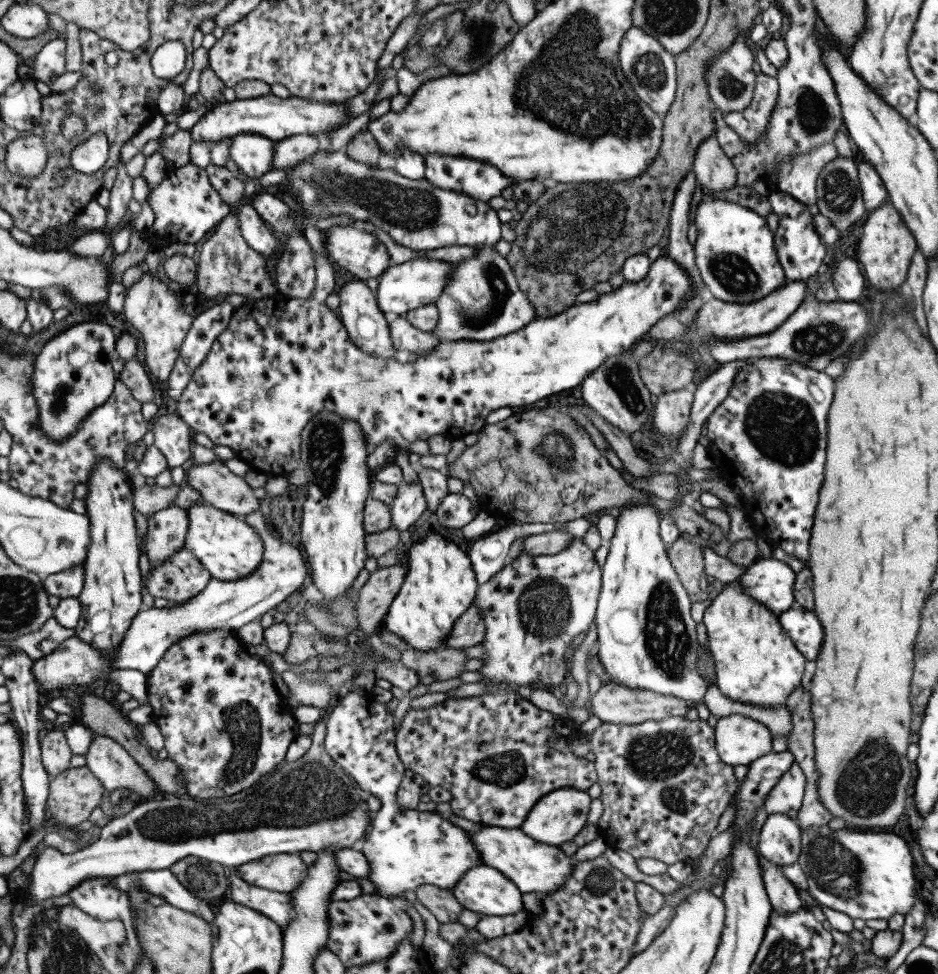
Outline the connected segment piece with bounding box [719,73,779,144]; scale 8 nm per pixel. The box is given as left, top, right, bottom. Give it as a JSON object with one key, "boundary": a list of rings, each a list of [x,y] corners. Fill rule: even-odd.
{"boundary":[[[761,73],[756,75],[756,80],[750,106],[739,112],[719,117],[724,125],[732,128],[742,137],[742,141],[750,144],[758,141],[760,135],[764,133],[774,107],[776,107],[779,93],[777,77]]]}

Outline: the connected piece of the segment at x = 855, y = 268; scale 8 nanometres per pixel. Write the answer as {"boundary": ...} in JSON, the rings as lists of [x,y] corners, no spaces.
{"boundary":[[[847,258],[834,266],[832,277],[838,298],[848,302],[858,300],[866,286],[864,275],[854,259]]]}

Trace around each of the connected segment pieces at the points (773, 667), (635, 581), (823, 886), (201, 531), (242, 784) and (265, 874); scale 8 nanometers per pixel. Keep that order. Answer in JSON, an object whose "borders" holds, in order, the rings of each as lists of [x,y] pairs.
{"borders":[[[[740,578],[724,584],[703,615],[707,647],[716,666],[716,686],[734,702],[786,706],[788,696],[802,682],[806,657],[780,626],[777,614],[745,596],[743,591]]],[[[645,503],[644,505],[629,505],[629,508],[622,508],[622,513],[616,518],[617,526],[616,533],[610,542],[610,549],[605,563],[602,565],[602,584],[597,603],[597,612],[595,615],[595,623],[597,628],[598,639],[596,643],[596,653],[602,660],[602,666],[606,670],[606,674],[610,676],[612,682],[622,684],[630,690],[652,690],[656,694],[662,696],[674,696],[674,698],[682,698],[686,702],[694,702],[694,708],[698,710],[699,718],[706,720],[709,716],[708,707],[704,702],[704,696],[708,690],[708,683],[706,679],[702,679],[702,675],[698,673],[698,646],[700,645],[697,640],[696,622],[692,619],[691,605],[688,591],[684,585],[680,583],[678,573],[676,573],[674,565],[670,562],[667,555],[667,548],[662,543],[659,536],[660,515],[657,514],[653,503]]],[[[829,826],[818,828],[801,828],[802,852],[798,856],[800,864],[808,882],[807,891],[820,904],[844,912],[850,918],[860,920],[888,920],[894,914],[906,916],[916,904],[916,877],[914,877],[914,858],[910,853],[910,847],[900,836],[894,836],[887,832],[862,832],[858,829],[842,828],[842,830],[830,830]]],[[[193,504],[185,510],[188,512],[189,526],[184,547],[200,560],[212,578],[238,580],[250,575],[260,565],[264,557],[263,541],[244,520],[205,504]]],[[[218,628],[178,640],[147,674],[147,683],[152,721],[163,735],[167,757],[180,767],[185,796],[189,798],[225,800],[226,796],[254,786],[285,758],[288,748],[299,735],[294,708],[276,690],[274,673],[264,660],[248,652],[236,631]]],[[[299,853],[274,854],[237,866],[236,873],[250,885],[290,893],[308,876],[308,865]]]]}

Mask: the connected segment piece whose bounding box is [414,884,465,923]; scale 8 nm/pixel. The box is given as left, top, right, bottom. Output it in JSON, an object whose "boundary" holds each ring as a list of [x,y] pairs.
{"boundary":[[[422,884],[416,886],[414,891],[420,904],[428,908],[441,923],[458,922],[460,912],[465,909],[448,889]]]}

